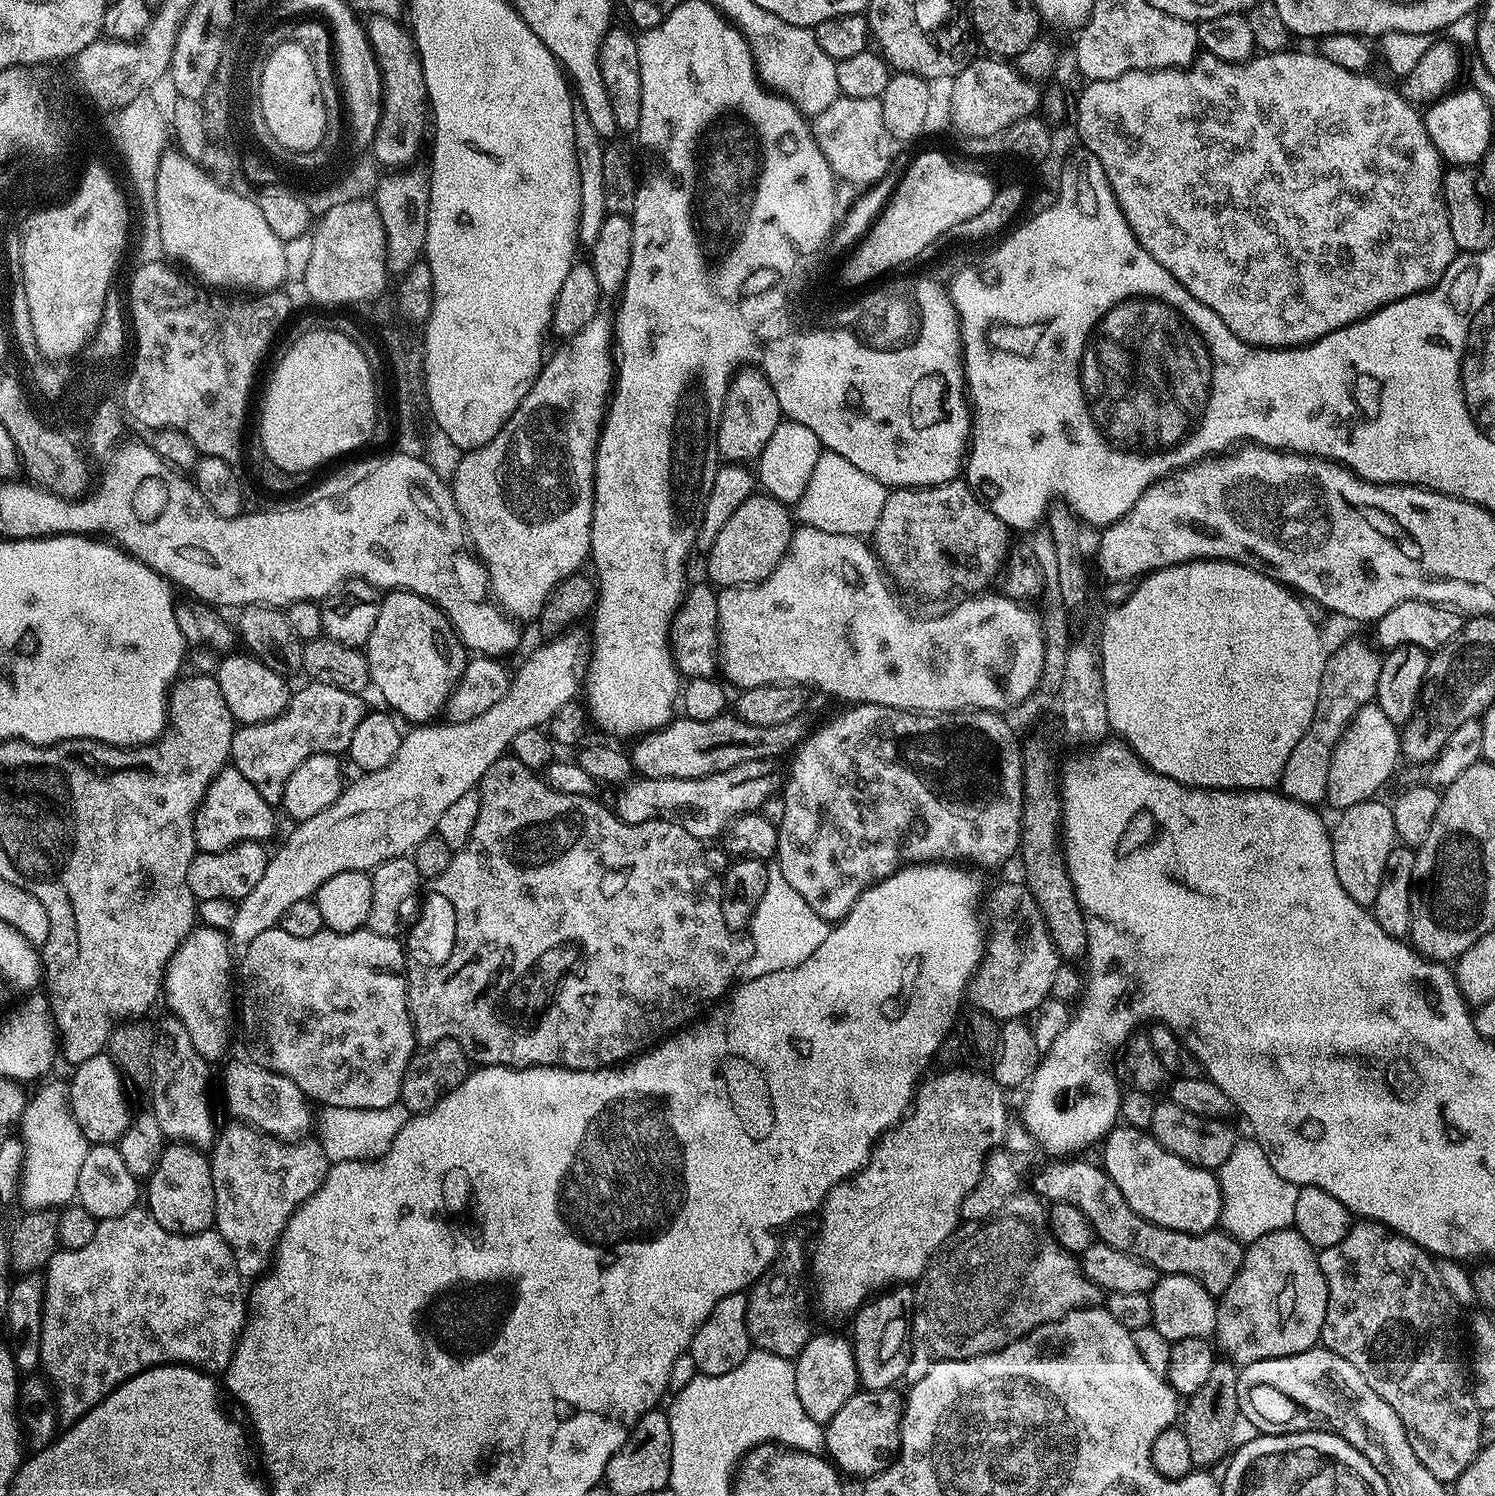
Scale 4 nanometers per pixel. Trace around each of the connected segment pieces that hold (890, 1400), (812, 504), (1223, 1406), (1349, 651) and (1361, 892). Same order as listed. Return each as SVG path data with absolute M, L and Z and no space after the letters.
M857 1390L826 1425L824 1446L831 1463L841 1473L871 1478L892 1463L900 1447L902 1396L896 1390Z
M824 450L810 476L809 485L802 494L794 512L801 525L826 530L829 534L846 534L861 538L875 533L882 506L886 506L889 489L870 474L858 470L854 462L846 462L842 454Z
M1217 1358L1202 1390L1187 1397L1185 1404L1188 1405L1185 1408L1183 1405L1182 1427L1186 1434L1186 1442L1190 1445L1190 1458L1197 1469L1208 1470L1204 1468L1218 1463L1220 1459L1223 1461L1229 1455L1232 1448L1230 1433L1234 1431L1234 1418L1241 1415L1238 1406L1239 1377L1237 1365L1233 1361Z
M1348 640L1341 648L1333 652L1331 649L1327 653L1322 670L1322 690L1318 690L1318 706L1314 710L1314 718L1310 726L1306 726L1306 734L1302 734L1298 746L1290 750L1290 758L1286 758L1286 770L1282 770L1278 788L1283 795L1313 806L1319 805L1319 800L1323 801L1327 797L1328 775L1334 750L1358 710L1376 699L1382 663L1381 653L1376 652L1360 640Z
M1373 798L1366 802L1358 802L1358 806L1350 806L1343 809L1339 813L1340 816L1336 820L1336 825L1331 825L1330 831L1332 834L1332 853L1334 854L1334 870L1338 874L1338 882L1342 882L1342 890L1346 890L1346 894L1350 894L1350 898L1354 898L1354 902L1358 902L1366 909L1371 909L1374 898L1378 898L1378 890L1382 886L1382 878L1384 877L1384 871L1386 870L1386 858L1390 858L1390 850L1397 847L1398 841L1396 839L1396 831L1394 830L1394 814L1391 807L1387 803L1383 804L1380 798Z

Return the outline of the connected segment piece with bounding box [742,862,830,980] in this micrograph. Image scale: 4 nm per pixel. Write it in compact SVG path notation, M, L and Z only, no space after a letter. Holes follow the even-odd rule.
M768 864L768 881L762 898L756 903L750 921L750 935L754 942L754 954L745 962L742 969L744 980L762 978L762 974L770 974L778 970L786 970L806 962L826 942L829 921L823 920L810 908L810 902L782 878L780 865ZM752 928L752 929L751 929Z

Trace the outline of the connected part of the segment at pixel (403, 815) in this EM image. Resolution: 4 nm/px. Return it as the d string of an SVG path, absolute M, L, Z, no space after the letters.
M562 634L557 638L549 639L548 644L540 644L528 656L528 661L521 666L517 672L514 672L514 679L508 688L508 693L502 698L502 702L496 702L490 710L486 710L486 714L480 714L478 718L470 718L470 722L429 722L421 726L412 726L403 733L400 745L398 746L398 754L394 754L394 758L390 762L390 766L382 766L382 770L374 770L373 772L365 772L357 775L357 780L347 785L344 791L340 793L339 798L330 806L326 806L326 810L322 810L318 814L314 814L314 818L306 818L299 821L295 825L296 829L288 836L288 841L281 846L278 852L271 853L268 865L266 866L266 874L262 874L262 879L258 881L258 886L254 886L254 890L250 890L250 894L246 894L246 898L242 898L235 905L236 913L234 914L233 924L230 929L230 940L233 945L247 946L250 942L254 942L254 938L258 938L258 934L262 934L266 930L277 927L279 925L282 914L286 914L286 910L290 910L290 906L294 906L294 902L302 902L303 900L315 897L316 892L322 886L322 882L326 882L326 878L334 878L334 874L342 874L343 872L367 872L371 873L373 868L379 866L382 862L386 862L390 858L398 858L399 856L407 856L416 849L423 839L433 835L438 826L438 818L442 818L442 813L457 798L462 798L462 794L473 791L479 785L480 780L486 774L486 770L490 770L490 766L494 766L494 762L499 760L511 749L514 740L514 734L522 734L522 730L530 730L547 725L555 712L562 710L562 706L566 706L566 702L577 699L576 687L579 686L580 680L582 684L582 676L576 673L576 667L580 664L580 652L576 648L572 648L572 640L568 634Z

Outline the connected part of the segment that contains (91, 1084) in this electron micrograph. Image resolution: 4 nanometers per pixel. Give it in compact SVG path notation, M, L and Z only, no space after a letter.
M101 1054L75 1065L73 1072L76 1073L70 1079L68 1097L72 1100L72 1113L82 1134L89 1145L116 1144L130 1123L128 1100L124 1097L125 1081L120 1069L111 1056Z

